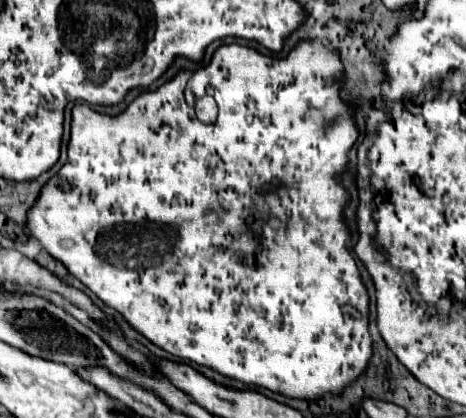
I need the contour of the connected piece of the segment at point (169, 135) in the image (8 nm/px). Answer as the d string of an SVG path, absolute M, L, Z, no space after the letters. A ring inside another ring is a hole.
M302 40L284 58L260 54L240 44L222 46L222 54L224 60L220 60L218 66L214 62L196 72L178 72L160 88L138 94L116 116L100 114L88 104L76 104L72 108L68 162L52 180L42 186L34 206L28 210L28 236L34 238L54 260L62 262L68 272L90 292L94 292L108 308L118 310L134 330L168 354L206 366L226 378L266 388L286 398L320 400L324 394L340 396L354 380L358 380L360 374L364 374L372 358L372 338L368 330L370 296L362 282L356 258L348 248L350 228L344 220L344 208L350 202L350 192L340 182L340 174L348 170L348 152L358 138L356 106L340 98L344 74L340 52L326 40ZM188 82L192 88L190 100L186 98ZM204 94L210 94L218 102L218 120L214 124L204 124L194 114L194 102ZM248 227L262 233L254 266L240 264L238 252L228 246L228 240L234 232Z

